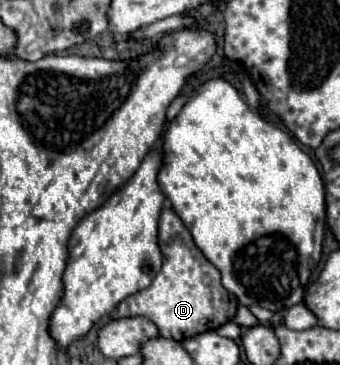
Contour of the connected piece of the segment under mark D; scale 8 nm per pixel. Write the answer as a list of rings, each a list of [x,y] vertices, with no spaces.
[[[163,208],[159,220],[159,246],[163,254],[163,268],[149,288],[131,294],[117,306],[117,316],[147,316],[163,338],[183,342],[191,336],[215,330],[233,320],[237,312],[237,298],[223,288],[219,270],[195,246],[187,226],[173,212]]]

